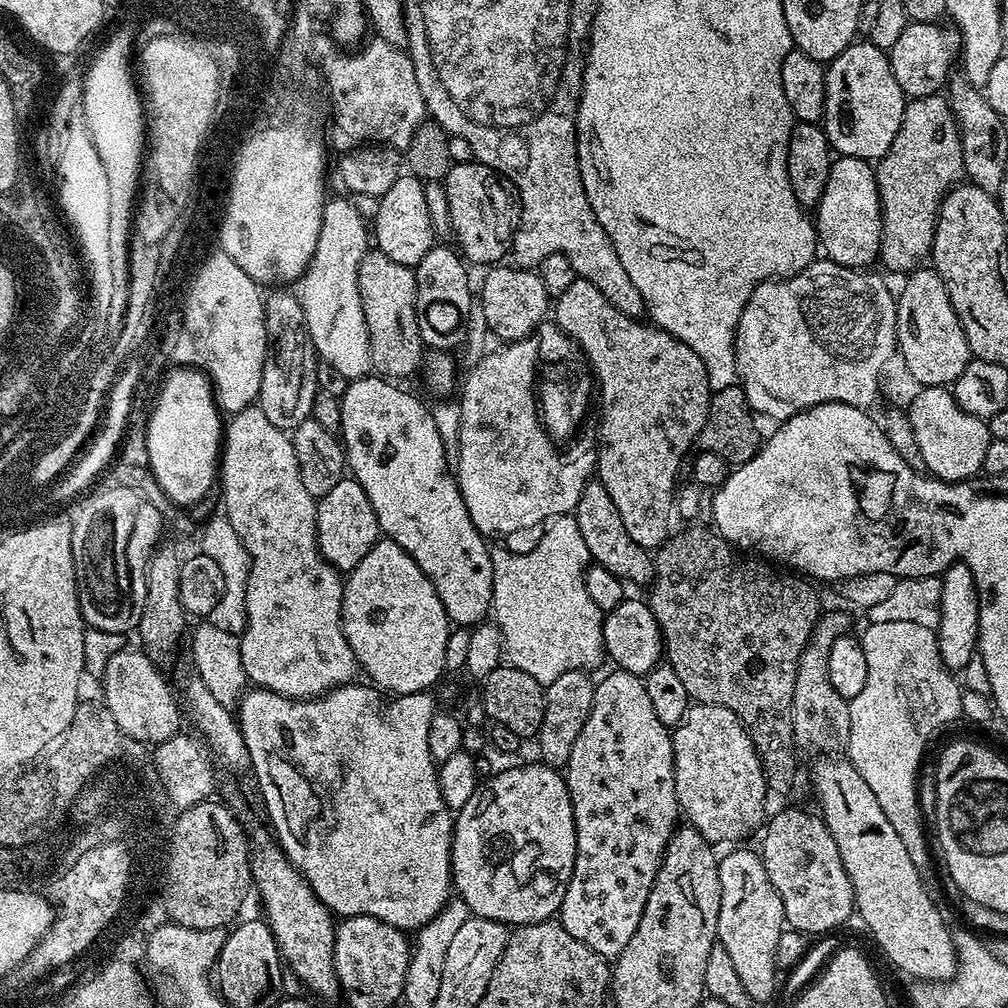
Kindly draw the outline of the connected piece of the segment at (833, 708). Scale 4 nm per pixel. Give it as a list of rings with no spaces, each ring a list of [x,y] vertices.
[[[825,611],[821,615],[819,622],[814,626],[806,646],[802,650],[796,671],[796,681],[794,682],[794,698],[792,699],[792,735],[796,737],[797,749],[813,748],[816,754],[836,754],[845,747],[850,738],[850,703],[834,690],[834,685],[830,683],[830,646],[838,642],[838,638],[849,635],[848,616],[844,612]]]

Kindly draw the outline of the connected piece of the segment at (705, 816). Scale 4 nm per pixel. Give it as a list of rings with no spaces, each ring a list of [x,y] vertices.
[[[693,703],[680,723],[671,729],[670,735],[674,750],[674,790],[680,811],[683,819],[708,839],[709,845],[743,841],[740,840],[743,836],[750,835],[765,823],[764,799],[769,799],[770,793],[764,766],[754,750],[754,742],[733,712],[726,710],[726,706]]]

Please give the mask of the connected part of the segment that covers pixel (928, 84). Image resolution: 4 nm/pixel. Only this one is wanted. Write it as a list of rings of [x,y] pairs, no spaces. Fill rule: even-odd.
[[[911,21],[898,41],[888,50],[894,78],[897,79],[898,86],[902,87],[905,97],[916,99],[939,93],[949,79],[948,74],[958,46],[960,47],[959,35],[951,29],[946,30],[941,23]]]

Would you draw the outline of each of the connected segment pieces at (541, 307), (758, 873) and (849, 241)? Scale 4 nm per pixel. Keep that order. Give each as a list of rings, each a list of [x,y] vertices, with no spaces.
[[[492,266],[484,276],[484,285],[478,288],[478,308],[484,311],[487,331],[500,342],[529,339],[545,323],[550,312],[550,298],[535,270],[515,266]]]
[[[736,846],[725,856],[721,855],[718,860],[718,878],[720,879],[720,889],[722,898],[720,899],[720,909],[718,910],[718,926],[716,935],[718,942],[726,948],[730,954],[734,967],[738,970],[738,977],[742,980],[742,986],[752,1002],[758,1000],[768,1000],[778,992],[778,980],[776,984],[776,951],[778,950],[778,938],[786,930],[784,911],[782,910],[782,898],[778,898],[778,890],[774,890],[774,882],[770,882],[770,874],[766,874],[764,859],[760,857],[759,851]]]
[[[849,156],[833,159],[824,193],[814,209],[814,223],[819,247],[827,259],[847,268],[867,269],[877,263],[882,218],[876,170],[869,161]]]

